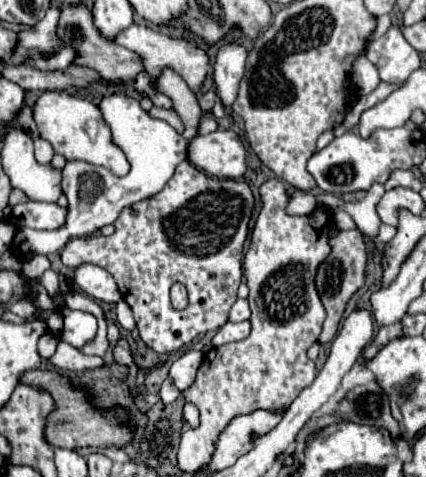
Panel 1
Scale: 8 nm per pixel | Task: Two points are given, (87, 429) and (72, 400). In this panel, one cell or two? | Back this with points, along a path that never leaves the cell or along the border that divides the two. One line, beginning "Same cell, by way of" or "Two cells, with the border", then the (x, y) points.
Same cell, by way of (75, 415)

